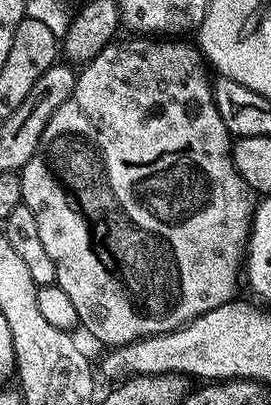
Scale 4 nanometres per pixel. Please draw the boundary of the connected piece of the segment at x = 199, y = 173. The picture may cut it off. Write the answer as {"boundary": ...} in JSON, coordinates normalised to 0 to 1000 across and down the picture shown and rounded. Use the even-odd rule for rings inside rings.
{"boundary":[[[679,99],[443,101],[417,101],[376,119],[376,128],[362,128],[362,138],[347,138],[284,180],[266,235],[185,286],[133,380],[70,422],[85,506],[125,523],[140,583],[185,642],[199,642],[207,704],[229,711],[229,721],[244,721],[244,731],[258,731],[295,783],[292,802],[314,805],[362,842],[387,844],[399,859],[439,859],[517,835],[653,815],[731,780],[860,743],[875,733],[871,694],[893,686],[893,644],[908,632],[915,575],[930,568],[937,526],[937,474],[908,444],[878,435],[856,402],[860,343],[793,264],[782,207],[753,188],[760,168],[734,121],[720,111],[690,114]]]}

